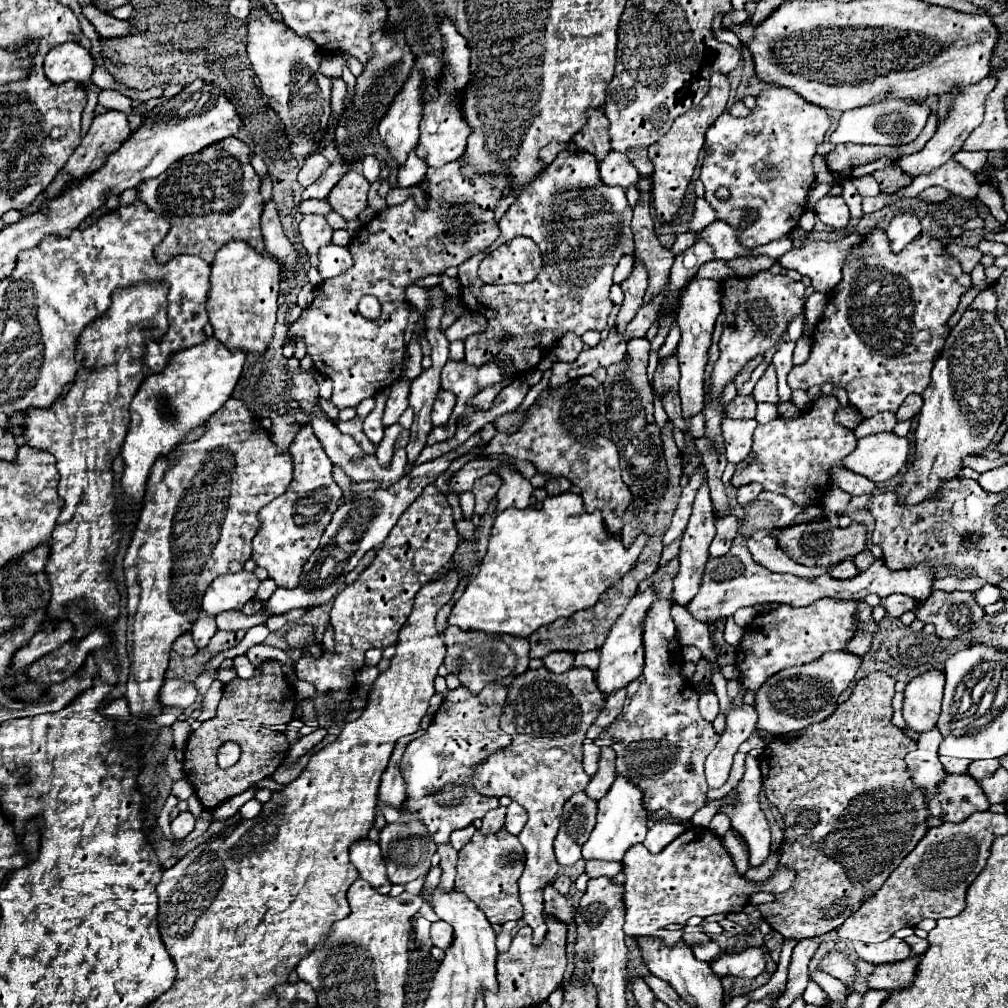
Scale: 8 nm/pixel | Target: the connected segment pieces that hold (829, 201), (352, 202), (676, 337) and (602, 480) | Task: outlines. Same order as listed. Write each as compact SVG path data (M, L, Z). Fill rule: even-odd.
M824 196L816 202L816 206L812 210L826 226L830 226L834 230L846 228L848 220L850 220L850 212L848 212L848 206L842 196Z
M350 170L352 174L346 174L330 192L328 202L346 220L356 218L366 206L366 192L370 188L370 182L358 174L358 170Z
M674 324L672 330L670 330L670 334L668 334L668 338L666 338L666 342L664 342L662 348L658 350L658 356L660 356L660 358L668 356L668 354L678 346L678 342L680 342L680 326Z
M592 376L572 380L572 384L568 384L568 388L556 388L556 392L544 390L538 396L536 404L530 408L530 416L520 426L520 430L514 434L498 432L492 438L492 442L488 442L488 446L484 448L484 454L486 456L510 456L514 460L528 460L536 466L536 470L540 474L548 474L550 478L568 478L572 484L576 484L582 490L582 500L584 500L586 512L600 510L608 534L620 536L622 526L624 526L622 516L632 502L632 494L620 478L618 448L612 442L612 428L606 418L606 412L608 412L606 396L604 396L604 388L598 380L594 380Z

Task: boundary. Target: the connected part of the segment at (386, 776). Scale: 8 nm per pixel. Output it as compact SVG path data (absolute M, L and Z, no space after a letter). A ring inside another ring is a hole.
M422 730L410 734L410 736L402 736L398 742L396 742L396 748L394 748L394 754L390 758L390 764L386 768L386 772L382 774L382 784L380 784L380 798L384 802L388 802L392 808L400 808L406 800L406 782L402 778L402 772L400 772L400 760L402 760L402 754L406 750L406 746L412 742L412 738L418 738L418 734L422 734Z

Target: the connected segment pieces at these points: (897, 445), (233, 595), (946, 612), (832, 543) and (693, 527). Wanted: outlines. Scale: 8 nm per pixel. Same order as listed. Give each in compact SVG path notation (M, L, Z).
M894 432L866 436L860 438L856 450L844 458L844 468L878 484L894 478L898 470L904 468L908 450L908 440L898 438Z
M246 570L218 576L204 594L202 610L208 616L218 616L228 610L242 610L244 604L256 596L258 584L260 580Z
M936 590L916 608L916 618L934 624L940 638L954 638L968 632L982 616L984 608L978 606L970 592Z
M816 520L816 522L796 524L796 526L784 528L782 534L780 534L780 538L784 538L784 544L780 544L780 540L776 540L778 546L780 548L784 546L782 550L786 550L788 556L792 556L796 562L806 564L806 566L816 566L816 564L822 564L822 562L838 564L838 562L842 562L846 558L854 558L856 554L860 554L866 548L866 532L864 532L864 528L860 524L858 526L854 524L852 528L846 528L846 530L842 530L842 528L834 528L832 530L832 526L828 528L826 524L822 528L822 522Z
M706 482L702 484L700 492L696 494L694 500L694 508L692 508L692 516L688 522L688 528L682 536L682 548L680 548L680 572L674 578L674 592L672 592L672 604L678 606L688 606L692 602L692 598L696 596L700 584L702 584L702 574L704 574L704 566L708 562L708 548L710 542L714 540L714 516L712 516L712 502L710 502L710 494L708 494L708 486Z

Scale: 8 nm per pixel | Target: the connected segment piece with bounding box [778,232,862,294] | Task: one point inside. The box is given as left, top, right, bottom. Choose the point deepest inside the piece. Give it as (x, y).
(822, 262)

